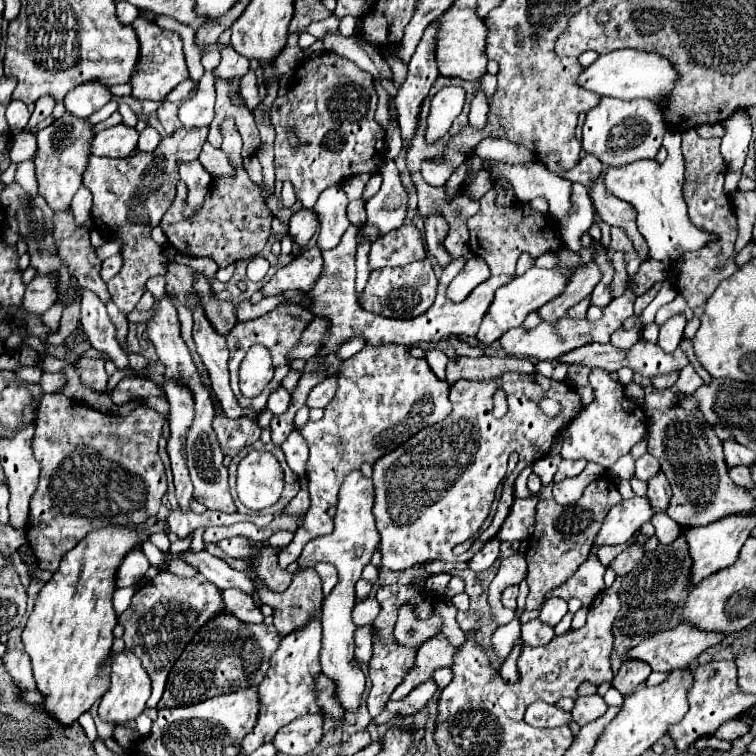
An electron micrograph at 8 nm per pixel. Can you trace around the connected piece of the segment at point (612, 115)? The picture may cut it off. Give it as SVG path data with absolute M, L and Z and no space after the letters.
M602 97L600 103L586 115L586 125L582 127L582 145L606 165L622 165L636 159L654 159L662 145L664 131L666 121L654 101L622 101Z

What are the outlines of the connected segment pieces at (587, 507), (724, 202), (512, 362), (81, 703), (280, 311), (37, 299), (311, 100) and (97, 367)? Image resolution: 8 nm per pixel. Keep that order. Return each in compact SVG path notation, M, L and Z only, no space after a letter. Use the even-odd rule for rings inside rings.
M600 477L592 481L584 495L570 505L558 505L554 499L540 499L538 501L538 513L536 513L536 525L534 533L528 539L528 549L526 549L526 561L528 561L528 587L530 593L526 597L526 611L536 609L546 593L552 589L564 585L578 565L586 559L586 555L592 549L592 543L602 527L602 519L608 515L610 507L618 505L622 501L614 481L610 477Z
M686 129L682 131L682 155L684 155L684 161L686 161L686 179L684 179L684 201L688 205L688 217L690 217L690 223L710 235L716 237L716 241L704 245L702 249L698 251L690 251L690 253L684 253L680 259L678 259L678 265L674 263L672 265L672 273L676 273L676 289L678 289L678 295L682 295L686 301L688 301L688 307L690 309L696 309L696 307L702 307L708 297L714 293L714 289L718 287L718 283L726 277L730 277L734 271L738 271L738 265L736 265L736 235L738 235L738 219L736 219L736 213L734 213L734 205L732 205L732 199L730 195L724 193L724 175L728 171L726 163L724 163L724 157L720 153L720 137L712 137L712 139L704 139L696 133L696 129Z
M456 357L448 361L446 381L454 385L458 379L482 381L496 379L504 373L534 373L534 361L526 357Z
M108 525L90 531L74 549L64 553L58 571L36 597L34 611L22 631L22 643L32 659L38 691L48 697L44 707L60 723L74 723L110 685L110 663L106 661L112 655L112 631L118 625L112 607L116 573L126 553L146 537L134 525Z
M282 303L278 305L274 311L258 317L258 319L252 319L252 321L246 321L246 323L236 323L236 327L226 335L226 341L228 341L228 349L230 349L230 361L228 361L228 369L230 369L230 385L232 385L232 391L234 391L234 397L238 401L238 405L242 409L250 409L254 413L262 413L266 409L266 403L268 403L268 397L272 391L276 391L282 383L282 379L288 375L290 371L290 363L292 359L288 359L288 353L298 347L300 339L302 339L302 331L308 327L308 323L314 319L312 311L302 307L302 305L296 305L296 303ZM254 343L262 343L266 345L270 351L272 351L272 363L274 363L274 379L272 383L268 383L268 387L254 399L248 399L242 395L240 387L238 387L238 365L240 361L244 359L246 351L250 345Z
M54 273L36 275L26 285L26 295L24 295L26 311L46 313L56 303L56 299L58 299L58 279L54 279Z
M322 51L316 57L302 59L302 63L294 71L294 83L284 97L276 97L272 105L272 125L276 129L276 157L274 157L274 169L278 181L290 181L296 191L296 201L302 203L302 207L314 207L318 195L334 185L344 181L350 175L356 173L376 173L380 163L384 161L384 129L374 119L378 95L372 85L372 77L368 71L360 69L350 59L332 53ZM286 127L294 127L300 137L298 151L290 151L290 145L286 143Z
M80 357L74 363L74 369L78 371L82 383L94 391L108 391L108 375L104 369L104 361L102 359L84 359Z

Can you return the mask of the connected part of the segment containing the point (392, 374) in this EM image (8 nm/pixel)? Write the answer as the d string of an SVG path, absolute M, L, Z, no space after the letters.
M366 345L344 361L338 375L338 391L324 409L324 417L316 423L306 423L302 429L302 437L310 447L306 461L310 509L292 543L282 547L278 555L278 563L284 569L298 559L310 539L332 531L328 509L336 505L338 491L352 471L364 463L376 463L424 427L446 419L452 411L448 399L450 385L434 375L426 359L412 357L402 345Z

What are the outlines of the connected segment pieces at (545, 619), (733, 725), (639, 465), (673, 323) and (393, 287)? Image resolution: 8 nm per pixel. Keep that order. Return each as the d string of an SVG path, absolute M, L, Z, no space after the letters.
M550 597L550 599L546 599L546 601L542 603L538 619L540 619L542 623L550 625L550 627L556 627L556 625L560 623L560 619L566 615L566 611L568 611L568 605L566 605L564 599L560 599L560 597Z
M738 717L738 719L730 719L730 721L726 721L726 723L722 723L720 727L718 727L718 731L714 733L718 739L726 739L726 741L734 741L734 739L738 739L738 737L742 737L744 733L748 733L748 725Z
M650 453L636 459L636 477L642 479L642 481L648 481L650 475L654 475L654 471L658 471L658 469L660 469L660 463Z
M674 315L670 317L662 327L660 327L660 337L658 337L658 345L664 351L674 351L682 339L682 331L686 325L686 317L684 315Z
M426 259L408 263L402 267L378 269L378 271L372 271L364 293L360 295L360 305L362 309L382 315L382 317L412 319L426 313L432 307L434 297L436 297L436 285L438 285L438 279L434 275L432 263L428 263Z

